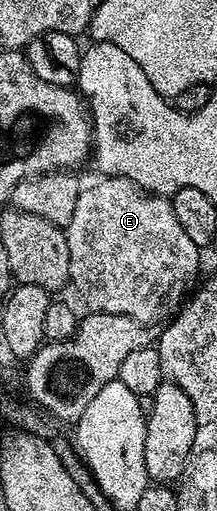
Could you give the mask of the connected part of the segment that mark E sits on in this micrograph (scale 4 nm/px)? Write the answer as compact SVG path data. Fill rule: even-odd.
M102 176L97 180L99 182L82 189L72 211L72 220L64 228L68 240L70 282L93 313L128 316L143 324L153 323L162 301L197 272L200 248L192 244L180 220L176 220L169 197L147 194L126 178Z

